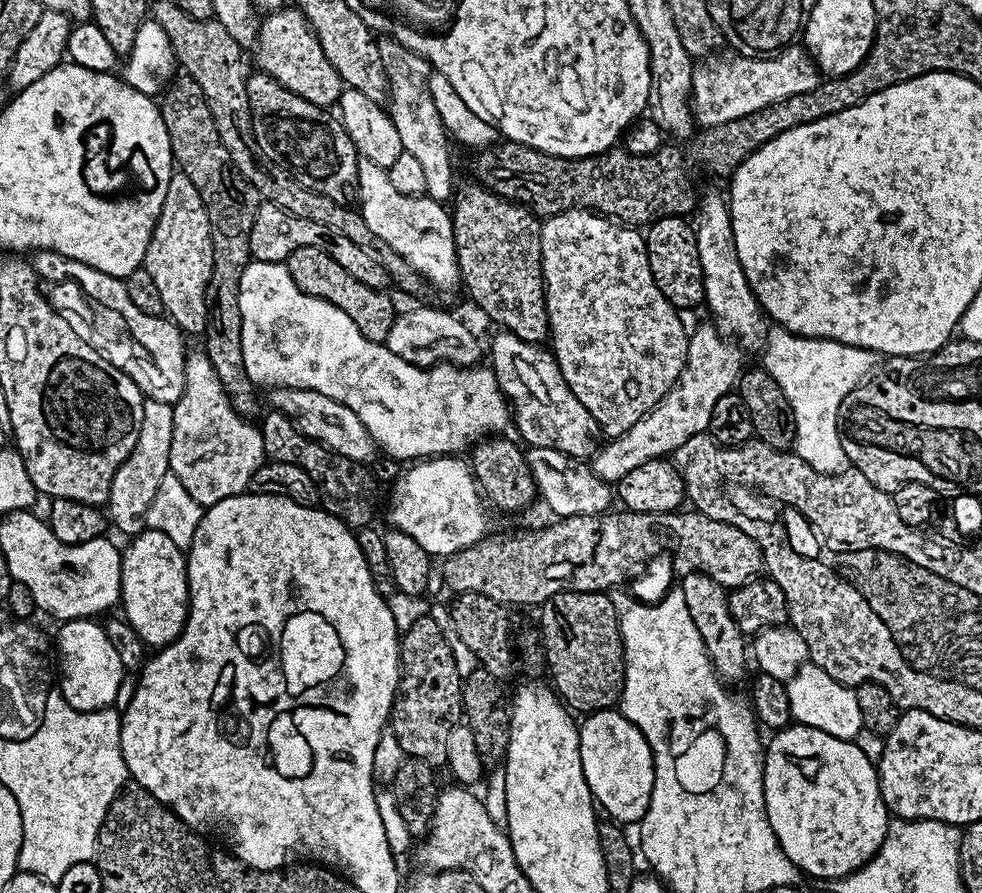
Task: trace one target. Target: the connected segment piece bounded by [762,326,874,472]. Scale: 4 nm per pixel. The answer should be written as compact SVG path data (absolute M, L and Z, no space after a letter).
M779 326L767 329L762 366L782 386L784 402L796 427L794 451L819 472L842 472L848 464L842 450L836 415L846 398L874 371L873 353L837 340L799 336Z

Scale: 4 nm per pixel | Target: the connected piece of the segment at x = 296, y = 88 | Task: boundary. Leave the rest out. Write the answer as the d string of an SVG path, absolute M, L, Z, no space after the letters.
M295 6L277 8L267 13L258 28L254 41L256 48L256 65L259 71L273 76L286 90L306 98L306 102L317 104L325 110L331 109L339 101L340 93L346 85L340 79L338 70L330 66L330 58L322 50L318 38L308 25L308 20Z

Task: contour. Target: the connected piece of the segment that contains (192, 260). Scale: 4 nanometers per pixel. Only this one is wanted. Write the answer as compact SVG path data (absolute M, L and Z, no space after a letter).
M179 170L173 171L170 186L166 186L166 202L156 215L156 225L144 255L142 267L154 278L158 294L162 294L162 306L167 319L185 334L203 333L208 321L206 310L206 286L210 282L210 270L214 262L210 218L198 194L198 186Z

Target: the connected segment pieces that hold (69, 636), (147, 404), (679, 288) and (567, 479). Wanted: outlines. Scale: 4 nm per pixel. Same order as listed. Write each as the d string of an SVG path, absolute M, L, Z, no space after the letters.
M95 619L66 620L58 632L58 650L60 652L60 685L58 690L72 709L79 712L95 712L100 708L111 707L120 690L123 678L126 678L122 660L114 644L106 636L101 623Z
M145 399L142 406L142 422L138 430L138 442L134 442L134 450L118 466L118 474L114 474L114 482L110 486L110 494L106 505L106 516L124 538L131 538L145 531L146 510L150 510L150 502L154 502L154 494L158 494L158 485L169 472L170 438L174 436L174 416L172 405Z
M664 216L646 228L650 274L662 294L678 310L692 308L704 299L702 266L698 262L695 227L683 216Z
M529 447L526 455L528 470L536 481L539 499L548 503L553 517L601 515L611 507L610 500L614 498L611 487L593 474L585 461L567 456L565 452L553 448Z

